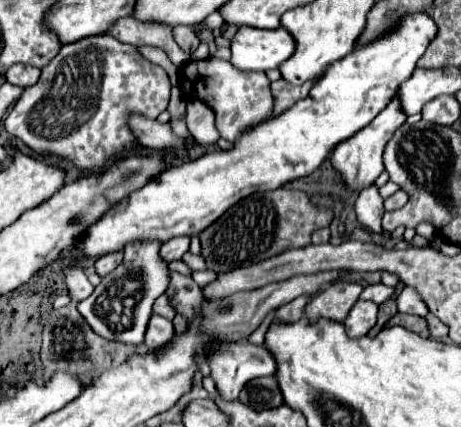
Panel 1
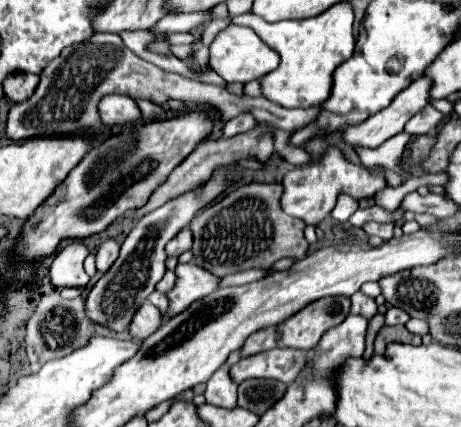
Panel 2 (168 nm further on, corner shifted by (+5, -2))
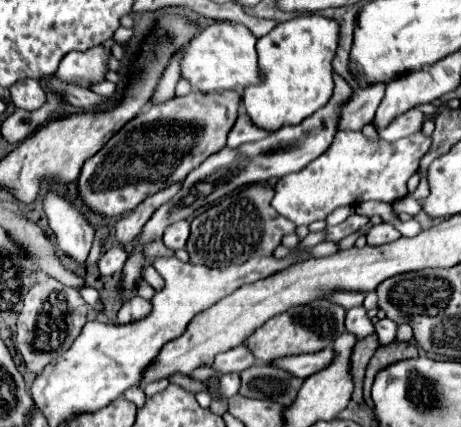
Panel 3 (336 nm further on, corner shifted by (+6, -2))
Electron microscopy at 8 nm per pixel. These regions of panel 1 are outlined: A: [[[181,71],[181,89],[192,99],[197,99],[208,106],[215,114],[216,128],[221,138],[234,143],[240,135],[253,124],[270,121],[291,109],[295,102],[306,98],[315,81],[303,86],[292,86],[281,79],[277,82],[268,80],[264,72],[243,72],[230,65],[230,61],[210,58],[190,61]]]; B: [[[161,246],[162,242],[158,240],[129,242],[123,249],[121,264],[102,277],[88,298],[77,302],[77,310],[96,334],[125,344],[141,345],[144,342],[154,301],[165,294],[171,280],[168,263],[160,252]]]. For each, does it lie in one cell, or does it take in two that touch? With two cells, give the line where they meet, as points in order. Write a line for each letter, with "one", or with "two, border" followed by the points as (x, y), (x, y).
A: two, border (271, 83), (269, 87), (272, 106), (270, 113), (263, 120)
B: one

